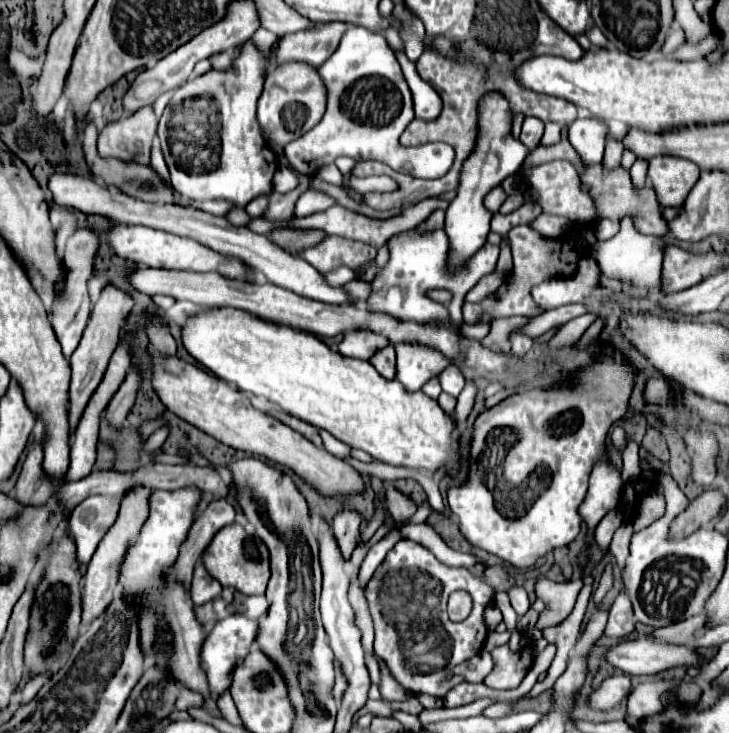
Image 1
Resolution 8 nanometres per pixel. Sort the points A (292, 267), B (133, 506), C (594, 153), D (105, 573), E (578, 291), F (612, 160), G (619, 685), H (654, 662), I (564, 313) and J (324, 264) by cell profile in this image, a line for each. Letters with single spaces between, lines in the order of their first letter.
A
B D
C
E
F
G
H
I
J

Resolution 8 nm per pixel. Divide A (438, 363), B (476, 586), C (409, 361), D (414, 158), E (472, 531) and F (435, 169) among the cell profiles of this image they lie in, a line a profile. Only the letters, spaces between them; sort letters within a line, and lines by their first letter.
A C
B
D F
E

